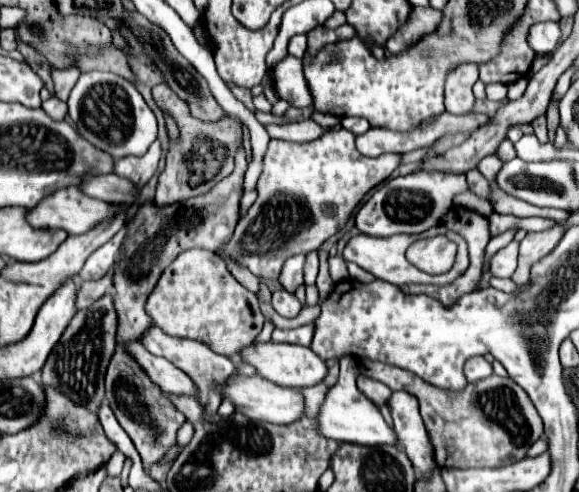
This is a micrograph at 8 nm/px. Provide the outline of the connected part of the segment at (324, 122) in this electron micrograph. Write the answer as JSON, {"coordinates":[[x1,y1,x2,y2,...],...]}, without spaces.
{"coordinates":[[313,111,311,113,311,119,315,121,315,123,319,123,323,129,331,129,331,127,335,127,335,125,339,125,339,117,333,117,333,115,327,115,327,113,317,113,317,111]]}

